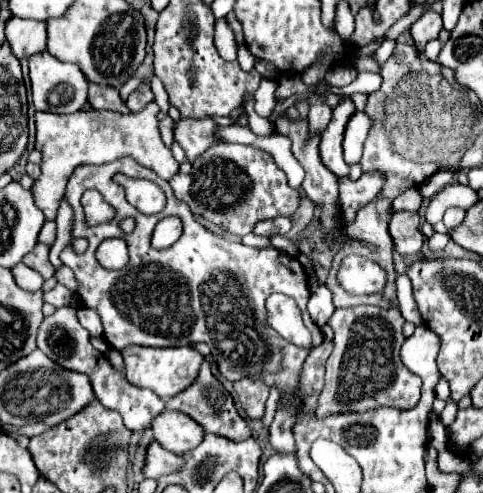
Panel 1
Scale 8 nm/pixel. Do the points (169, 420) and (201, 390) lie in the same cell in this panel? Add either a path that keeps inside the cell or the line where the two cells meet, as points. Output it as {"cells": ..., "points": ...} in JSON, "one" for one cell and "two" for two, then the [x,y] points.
{"cells":"two","points":[[166,409],[176,410],[179,412],[183,412],[183,414],[187,414],[187,416],[193,418],[195,422],[198,422],[206,430],[206,433]]}

